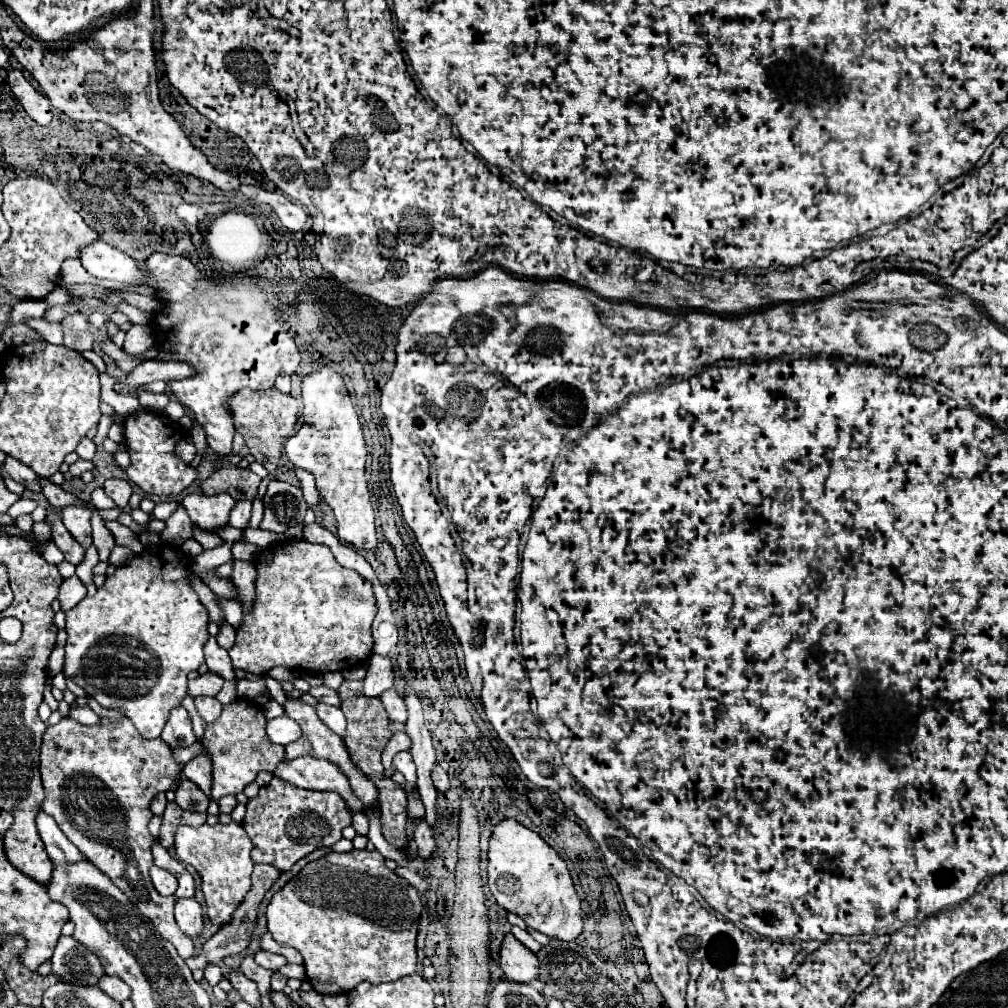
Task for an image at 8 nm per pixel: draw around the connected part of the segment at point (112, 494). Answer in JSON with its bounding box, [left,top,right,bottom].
[103,478,133,508]

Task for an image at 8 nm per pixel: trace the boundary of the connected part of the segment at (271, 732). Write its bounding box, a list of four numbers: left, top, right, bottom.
[267,716,301,746]

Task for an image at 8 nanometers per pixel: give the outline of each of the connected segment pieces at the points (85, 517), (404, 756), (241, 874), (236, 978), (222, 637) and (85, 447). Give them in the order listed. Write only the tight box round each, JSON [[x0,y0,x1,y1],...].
[[63,502,95,548],[393,752,417,784],[175,824,253,926],[229,970,259,1006],[216,622,235,650],[75,438,95,460]]

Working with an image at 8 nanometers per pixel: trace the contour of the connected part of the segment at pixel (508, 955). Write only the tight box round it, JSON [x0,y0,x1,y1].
[501,934,539,984]

